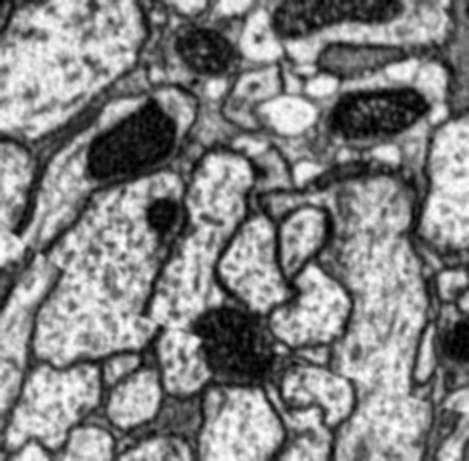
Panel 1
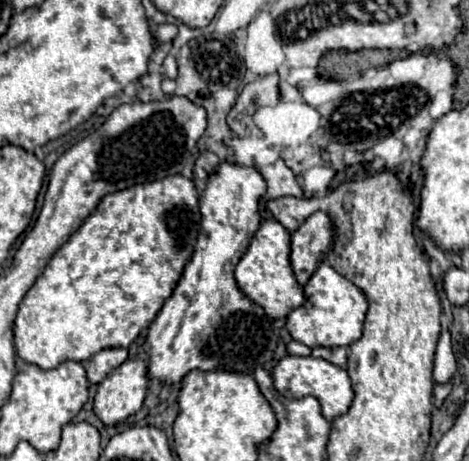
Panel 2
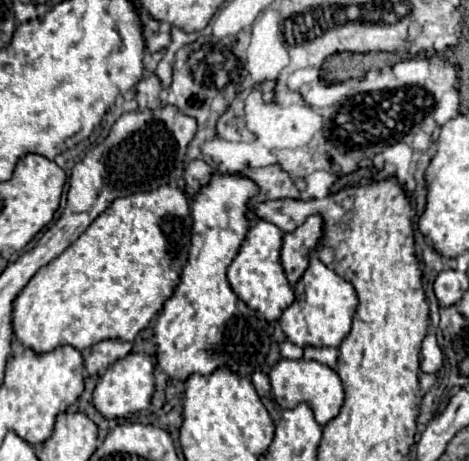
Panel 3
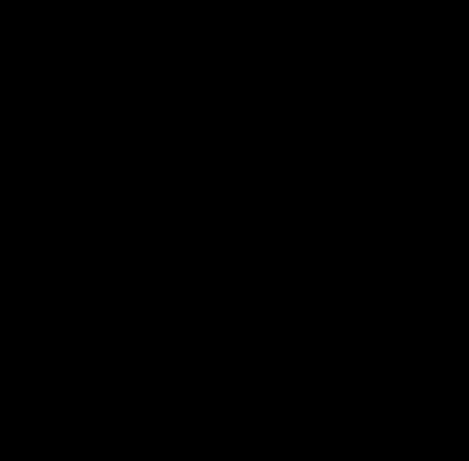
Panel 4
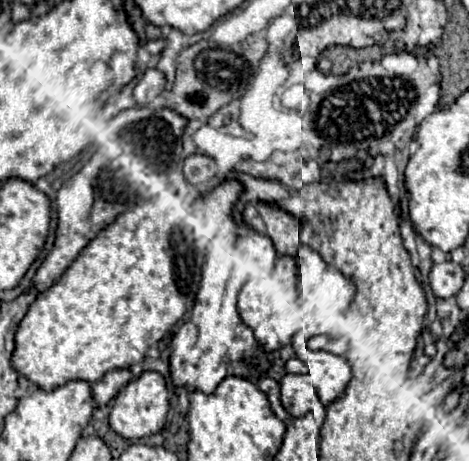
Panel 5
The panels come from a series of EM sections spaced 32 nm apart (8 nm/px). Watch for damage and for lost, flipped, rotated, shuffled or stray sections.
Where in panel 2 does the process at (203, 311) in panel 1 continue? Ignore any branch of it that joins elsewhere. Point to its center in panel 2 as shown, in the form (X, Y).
(209, 324)

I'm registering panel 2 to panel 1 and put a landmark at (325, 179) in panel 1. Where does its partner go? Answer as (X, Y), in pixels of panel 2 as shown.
(332, 182)

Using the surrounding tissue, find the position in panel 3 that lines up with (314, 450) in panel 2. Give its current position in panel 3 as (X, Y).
(307, 459)

